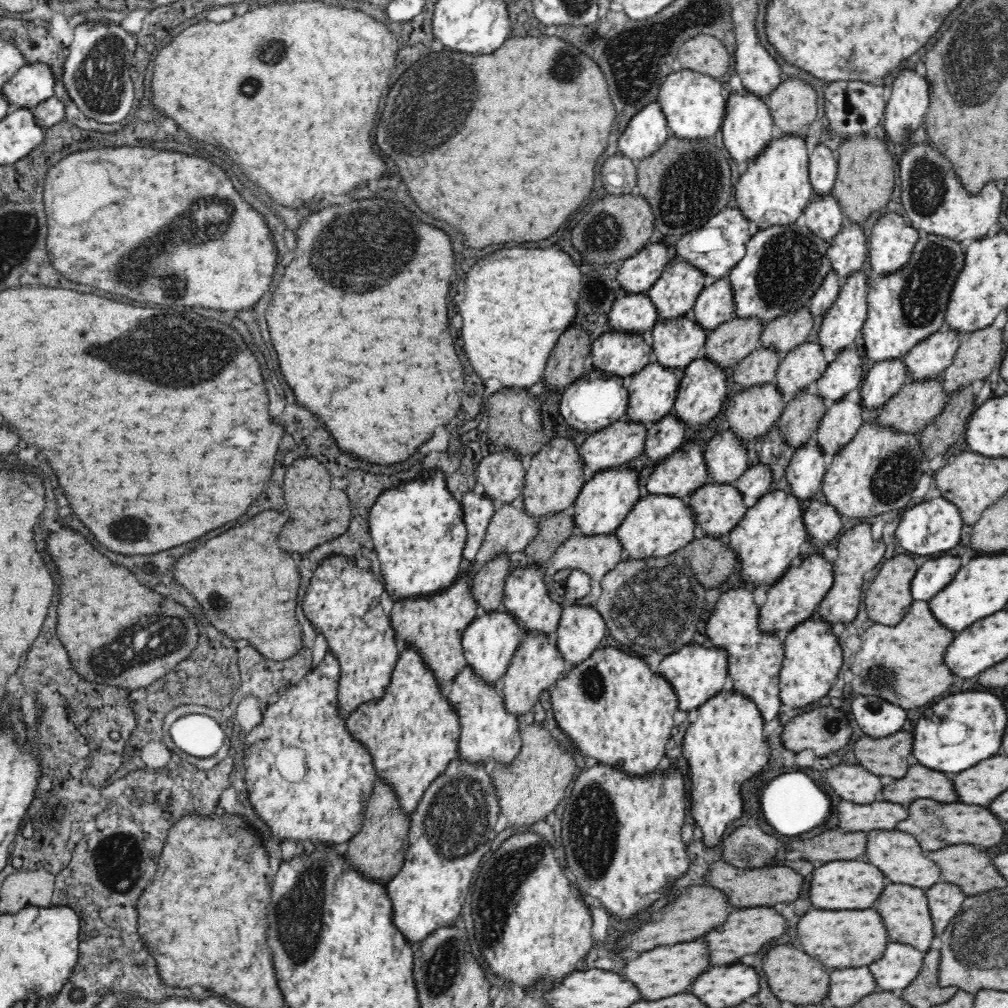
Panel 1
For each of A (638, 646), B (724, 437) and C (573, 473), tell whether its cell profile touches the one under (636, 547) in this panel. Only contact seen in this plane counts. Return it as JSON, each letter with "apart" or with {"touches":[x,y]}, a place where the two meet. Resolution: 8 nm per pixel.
{"A":{"touches":[652,556]},"B":"apart","C":"apart"}

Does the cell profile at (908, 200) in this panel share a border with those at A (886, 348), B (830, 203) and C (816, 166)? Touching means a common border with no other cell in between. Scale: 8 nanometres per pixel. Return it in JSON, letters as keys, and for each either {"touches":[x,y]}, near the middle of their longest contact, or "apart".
{"A":{"touches":[939,236]},"B":"apart","C":"apart"}

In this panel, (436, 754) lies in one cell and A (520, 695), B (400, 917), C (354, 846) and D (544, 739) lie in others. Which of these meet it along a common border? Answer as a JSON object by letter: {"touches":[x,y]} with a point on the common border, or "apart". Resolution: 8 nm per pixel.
{"A":"apart","B":{"touches":[430,784]},"C":{"touches":[395,796]},"D":"apart"}

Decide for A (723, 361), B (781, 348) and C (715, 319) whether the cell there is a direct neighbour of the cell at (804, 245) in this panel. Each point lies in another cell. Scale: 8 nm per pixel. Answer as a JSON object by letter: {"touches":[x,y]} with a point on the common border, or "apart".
{"A":{"touches":[750,318]},"B":{"touches":[784,314]},"C":{"touches":[733,296]}}

